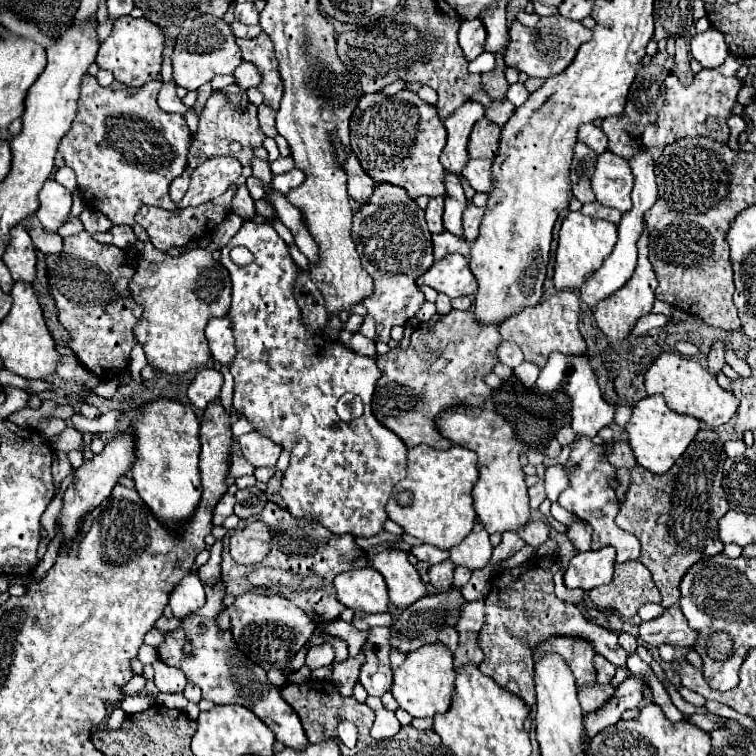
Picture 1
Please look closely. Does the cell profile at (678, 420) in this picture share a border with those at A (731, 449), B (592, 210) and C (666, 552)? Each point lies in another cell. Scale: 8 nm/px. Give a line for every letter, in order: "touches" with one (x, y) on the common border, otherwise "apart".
A: apart
B: apart
C: touches (675, 461)

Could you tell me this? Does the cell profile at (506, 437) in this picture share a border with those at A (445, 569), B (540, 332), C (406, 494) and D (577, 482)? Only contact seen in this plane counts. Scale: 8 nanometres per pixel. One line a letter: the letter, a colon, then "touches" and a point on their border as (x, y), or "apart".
A: apart
B: apart
C: touches (477, 479)
D: apart

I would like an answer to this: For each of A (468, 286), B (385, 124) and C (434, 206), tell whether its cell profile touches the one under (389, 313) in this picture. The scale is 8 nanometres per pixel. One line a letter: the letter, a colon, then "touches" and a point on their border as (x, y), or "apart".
A: touches (423, 273)
B: touches (399, 186)
C: touches (427, 223)

